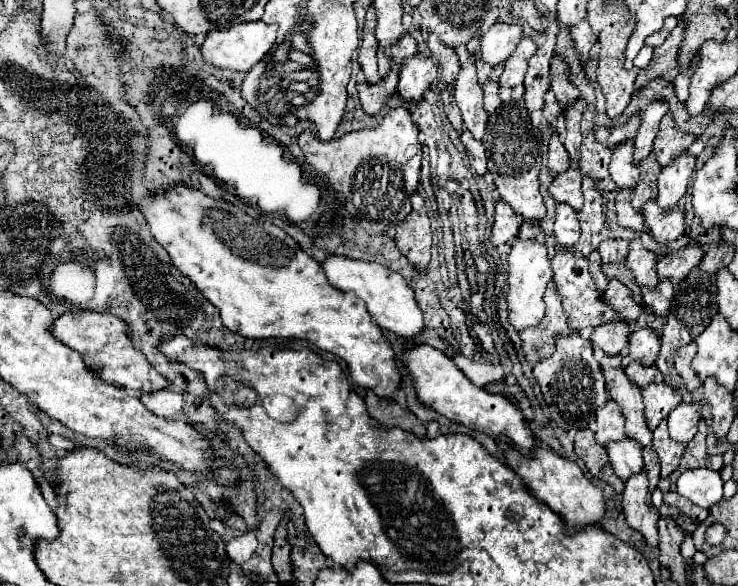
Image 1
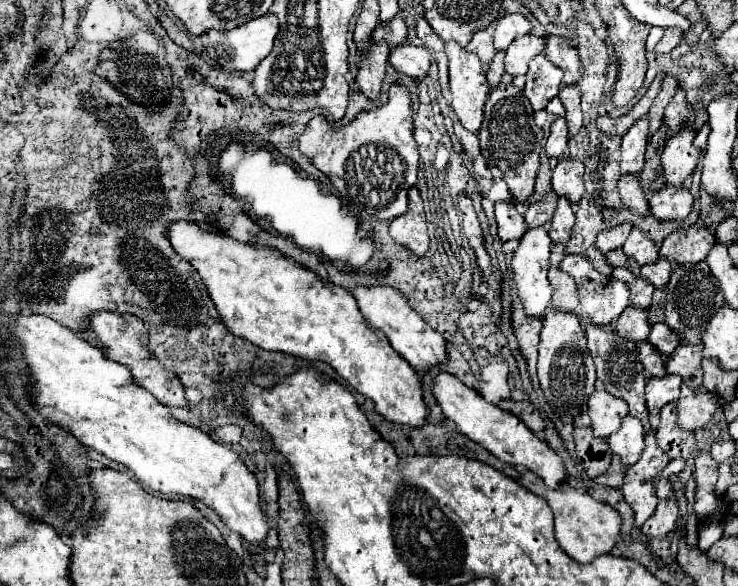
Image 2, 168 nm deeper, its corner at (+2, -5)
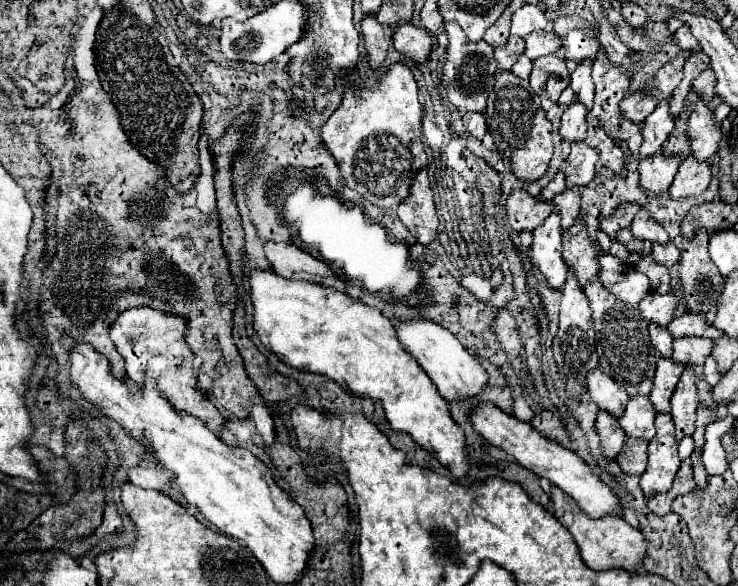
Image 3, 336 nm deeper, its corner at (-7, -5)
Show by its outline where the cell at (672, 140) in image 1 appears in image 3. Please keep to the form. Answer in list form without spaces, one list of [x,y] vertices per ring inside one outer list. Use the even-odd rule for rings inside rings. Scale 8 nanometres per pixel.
[[[707,68],[703,74],[699,74],[693,82],[693,92],[699,94],[699,98],[703,98],[705,102],[711,102],[711,98],[715,96],[715,74],[711,68]]]

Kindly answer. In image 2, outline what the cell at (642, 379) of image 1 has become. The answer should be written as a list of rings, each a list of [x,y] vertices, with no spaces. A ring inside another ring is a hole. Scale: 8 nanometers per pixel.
[[[642,342],[640,344],[640,358],[642,358],[642,364],[644,364],[648,376],[662,376],[662,374],[666,374],[666,370],[664,370],[664,356],[650,342]]]

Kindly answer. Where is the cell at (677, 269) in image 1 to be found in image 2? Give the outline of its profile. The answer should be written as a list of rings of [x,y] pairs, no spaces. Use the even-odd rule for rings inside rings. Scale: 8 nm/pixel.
[[[688,226],[668,234],[660,246],[660,256],[672,264],[694,264],[706,258],[716,244],[716,236],[706,226]]]

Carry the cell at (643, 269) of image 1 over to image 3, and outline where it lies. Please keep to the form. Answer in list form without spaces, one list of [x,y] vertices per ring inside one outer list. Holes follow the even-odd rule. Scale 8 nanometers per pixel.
[[[641,208],[641,210],[637,212],[637,216],[633,218],[631,232],[633,232],[633,236],[639,238],[639,240],[669,242],[669,234],[665,232],[665,228],[663,228],[661,224],[657,224],[645,208]]]

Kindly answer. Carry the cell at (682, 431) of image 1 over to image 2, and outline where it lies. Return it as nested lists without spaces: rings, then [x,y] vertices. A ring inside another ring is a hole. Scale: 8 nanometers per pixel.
[[[698,392],[688,398],[678,400],[678,418],[680,426],[686,430],[698,430],[714,416],[714,412],[722,406],[720,396],[716,392]]]

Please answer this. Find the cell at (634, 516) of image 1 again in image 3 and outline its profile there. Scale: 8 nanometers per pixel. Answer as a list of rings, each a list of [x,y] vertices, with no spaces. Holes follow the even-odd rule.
[[[657,414],[657,434],[649,442],[649,464],[641,476],[641,490],[645,500],[655,494],[663,494],[671,488],[671,482],[679,470],[677,442],[673,436],[673,420],[669,414]]]

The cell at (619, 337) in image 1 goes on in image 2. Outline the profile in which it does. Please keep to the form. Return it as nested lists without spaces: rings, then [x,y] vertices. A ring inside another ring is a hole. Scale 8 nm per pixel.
[[[628,306],[622,314],[620,320],[614,322],[618,334],[632,338],[634,342],[642,342],[648,338],[650,334],[650,320],[648,320],[648,312],[644,308],[638,306]]]

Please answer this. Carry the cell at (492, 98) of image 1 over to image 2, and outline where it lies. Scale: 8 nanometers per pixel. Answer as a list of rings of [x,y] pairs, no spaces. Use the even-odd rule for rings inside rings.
[[[498,50],[496,56],[494,56],[492,62],[490,62],[490,68],[488,68],[488,72],[486,72],[486,78],[488,78],[490,88],[494,88],[494,86],[500,82],[502,74],[504,74],[504,56],[506,56],[506,52],[504,52],[504,50],[502,50],[502,52]]]

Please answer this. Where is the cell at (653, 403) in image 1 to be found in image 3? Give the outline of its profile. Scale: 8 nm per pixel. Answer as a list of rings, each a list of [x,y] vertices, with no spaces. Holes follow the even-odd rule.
[[[669,358],[659,360],[657,372],[655,372],[655,384],[653,384],[653,390],[649,396],[657,414],[669,414],[669,408],[671,408],[669,398],[677,386],[677,382],[679,382],[683,370],[685,370],[683,364],[677,364]]]

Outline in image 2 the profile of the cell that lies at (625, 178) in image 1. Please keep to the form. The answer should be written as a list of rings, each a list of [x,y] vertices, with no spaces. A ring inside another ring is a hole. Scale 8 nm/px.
[[[642,118],[638,120],[622,138],[622,164],[620,170],[634,172],[638,174],[644,166],[644,152],[646,152],[646,142],[648,142],[650,130],[648,130],[648,120]]]

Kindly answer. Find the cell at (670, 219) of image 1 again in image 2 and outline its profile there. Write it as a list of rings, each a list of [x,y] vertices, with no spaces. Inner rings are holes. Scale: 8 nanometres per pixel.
[[[664,186],[650,196],[650,214],[658,220],[684,220],[694,204],[686,186]]]

